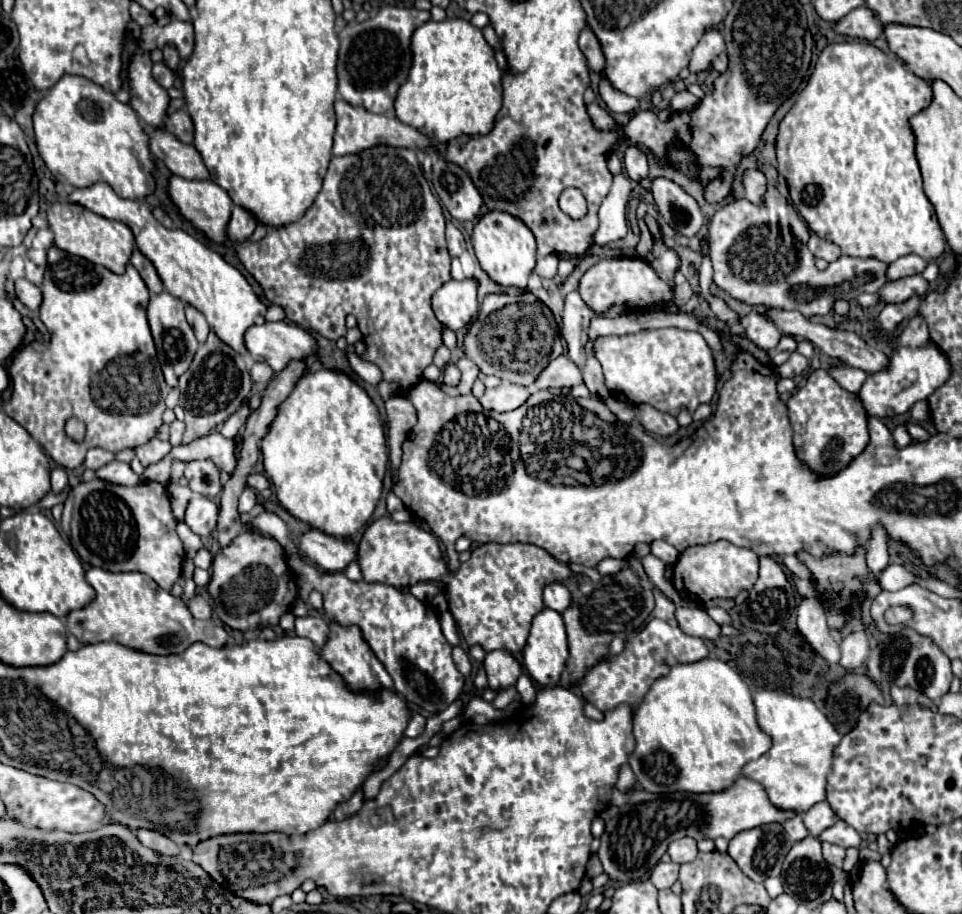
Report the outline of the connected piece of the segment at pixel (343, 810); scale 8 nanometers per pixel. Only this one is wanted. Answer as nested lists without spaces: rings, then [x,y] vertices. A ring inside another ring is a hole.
[[[357,789],[357,793],[355,793],[351,799],[343,801],[341,805],[337,805],[333,817],[335,817],[337,821],[343,821],[343,819],[355,815],[355,813],[361,809],[361,805],[363,805],[363,795],[361,795],[361,789]]]

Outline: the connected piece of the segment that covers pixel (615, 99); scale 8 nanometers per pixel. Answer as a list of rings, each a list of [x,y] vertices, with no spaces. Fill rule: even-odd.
[[[601,79],[599,91],[601,91],[601,97],[603,97],[603,101],[607,103],[607,107],[609,107],[611,111],[615,111],[615,113],[627,115],[627,113],[637,111],[637,107],[639,107],[639,101],[637,101],[635,97],[627,97],[625,93],[613,89],[613,87],[609,85],[609,81],[605,81],[605,79]]]

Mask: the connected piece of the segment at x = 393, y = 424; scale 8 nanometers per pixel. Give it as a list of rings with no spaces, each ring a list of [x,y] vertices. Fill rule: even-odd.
[[[391,397],[387,403],[387,419],[389,419],[389,449],[391,449],[391,469],[395,471],[401,461],[401,443],[403,437],[411,431],[417,421],[415,407],[407,397]]]

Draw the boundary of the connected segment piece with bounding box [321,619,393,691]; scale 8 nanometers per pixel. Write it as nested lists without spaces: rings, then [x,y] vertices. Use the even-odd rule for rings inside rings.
[[[331,619],[331,641],[321,649],[321,655],[329,661],[329,665],[345,679],[349,689],[353,691],[375,691],[379,687],[389,687],[393,689],[393,681],[389,673],[383,669],[381,661],[375,657],[371,647],[361,635],[361,629],[357,625],[339,625],[337,621]]]

